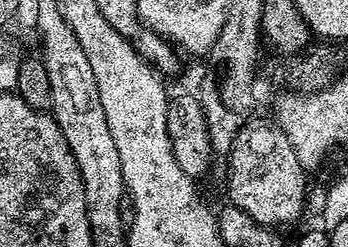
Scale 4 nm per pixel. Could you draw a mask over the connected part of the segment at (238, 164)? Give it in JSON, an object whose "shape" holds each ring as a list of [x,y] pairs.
{"shape":[[[277,125],[242,127],[234,147],[230,150],[229,205],[248,212],[262,226],[283,228],[290,226],[306,206],[306,178],[308,172],[296,156],[292,140]]]}

